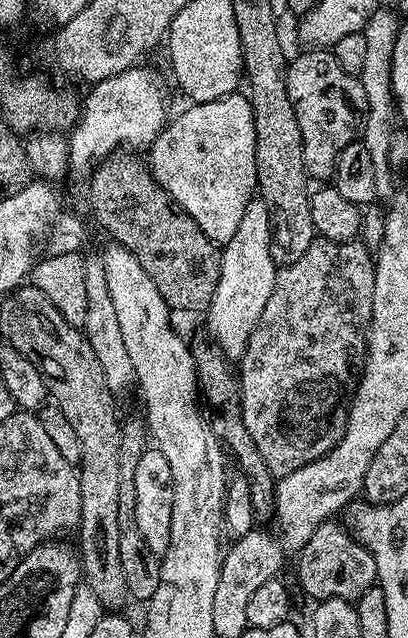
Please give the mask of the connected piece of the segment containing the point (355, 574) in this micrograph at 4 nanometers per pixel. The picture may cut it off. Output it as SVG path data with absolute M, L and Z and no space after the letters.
M334 522L320 525L297 553L298 580L303 590L311 596L311 601L340 598L354 602L364 594L364 590L375 587L378 571L372 554L362 541L354 539L349 531L339 528Z

